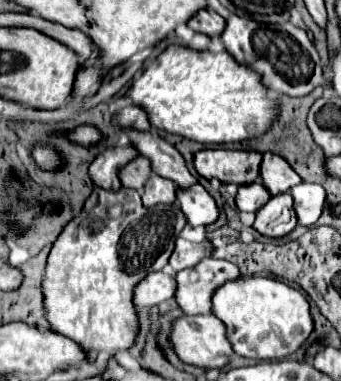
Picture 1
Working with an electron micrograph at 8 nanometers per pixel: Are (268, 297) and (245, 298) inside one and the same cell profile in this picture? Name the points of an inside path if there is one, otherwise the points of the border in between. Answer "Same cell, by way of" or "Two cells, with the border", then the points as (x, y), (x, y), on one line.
Same cell, by way of (251, 299)

